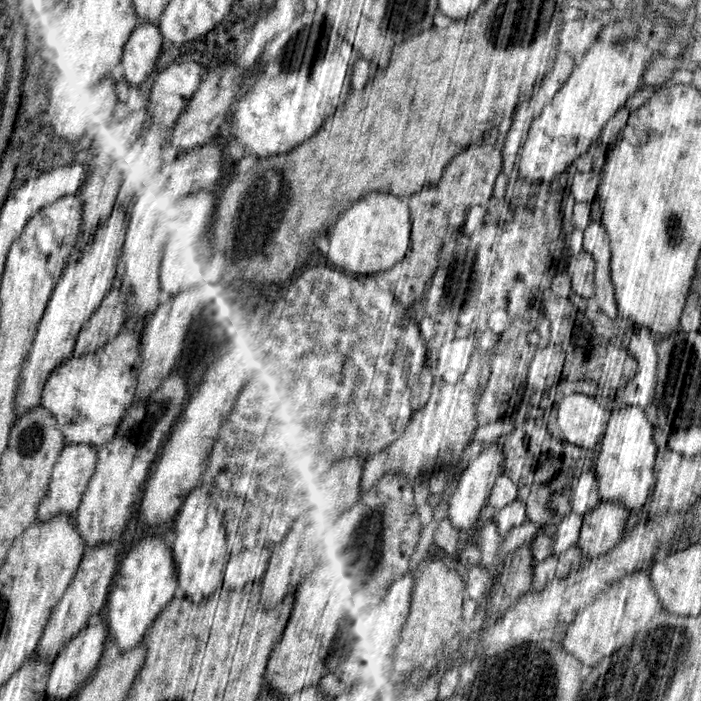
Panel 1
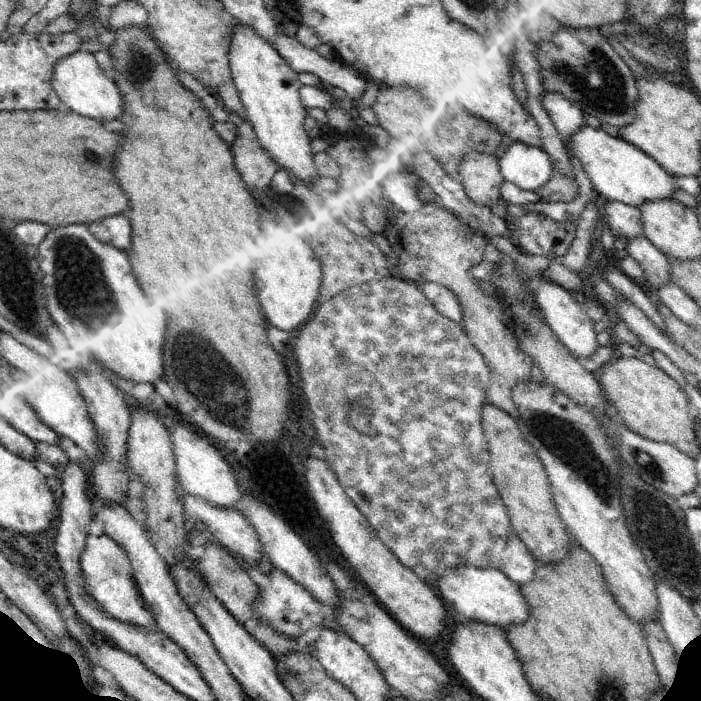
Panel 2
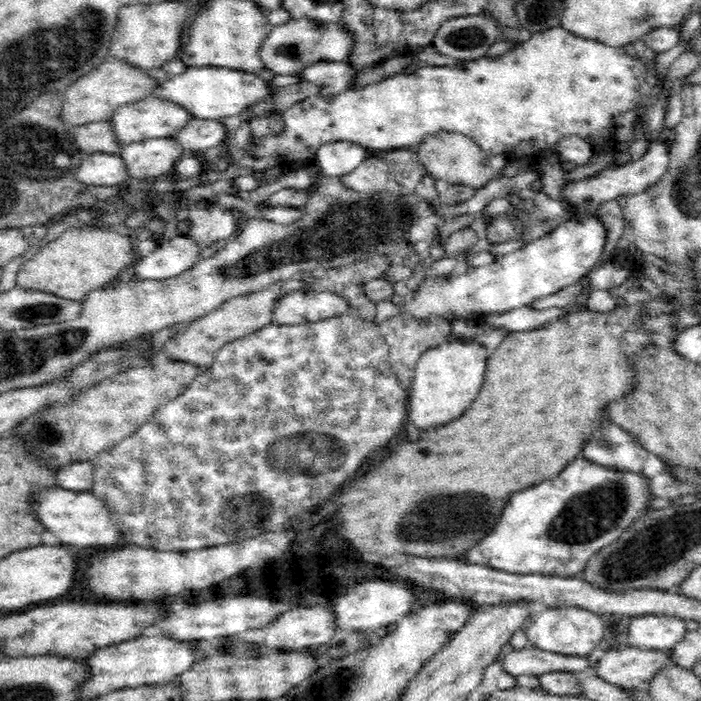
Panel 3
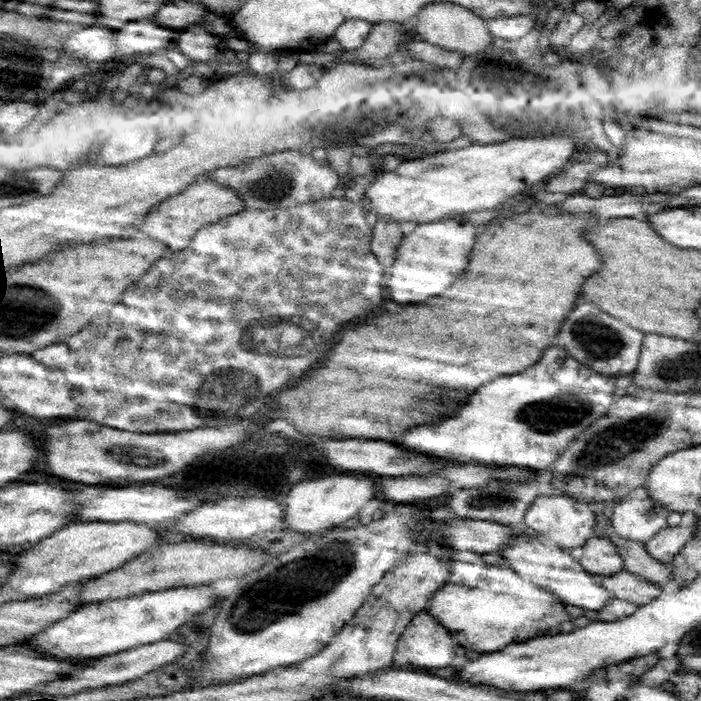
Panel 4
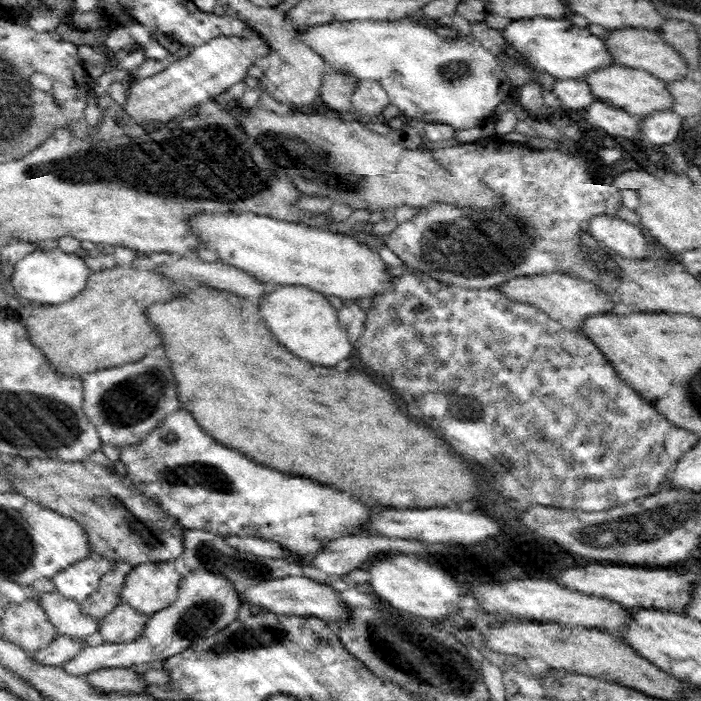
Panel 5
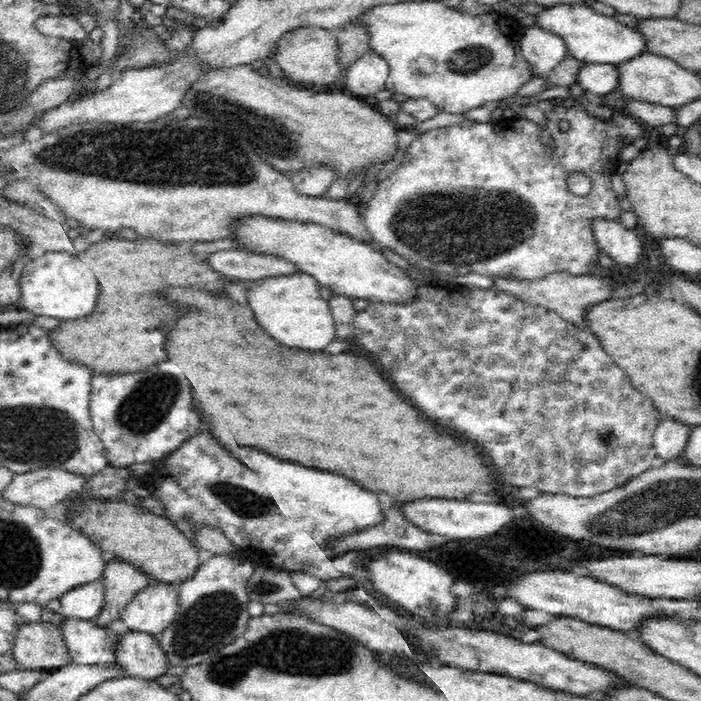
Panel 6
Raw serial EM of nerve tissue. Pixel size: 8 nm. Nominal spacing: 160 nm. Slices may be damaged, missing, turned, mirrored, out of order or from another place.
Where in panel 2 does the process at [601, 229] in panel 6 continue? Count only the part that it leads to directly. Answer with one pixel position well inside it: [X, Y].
[574, 329]

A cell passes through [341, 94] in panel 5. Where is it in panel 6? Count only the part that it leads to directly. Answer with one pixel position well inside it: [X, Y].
[353, 41]

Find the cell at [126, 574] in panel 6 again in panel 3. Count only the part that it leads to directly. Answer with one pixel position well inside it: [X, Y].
[675, 688]

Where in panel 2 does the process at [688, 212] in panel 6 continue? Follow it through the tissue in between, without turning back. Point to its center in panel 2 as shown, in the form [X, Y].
[651, 403]

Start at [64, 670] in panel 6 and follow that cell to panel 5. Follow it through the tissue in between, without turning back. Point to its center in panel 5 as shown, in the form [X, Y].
[205, 603]

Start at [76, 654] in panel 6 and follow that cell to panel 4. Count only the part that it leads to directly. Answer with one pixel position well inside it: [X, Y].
[663, 547]

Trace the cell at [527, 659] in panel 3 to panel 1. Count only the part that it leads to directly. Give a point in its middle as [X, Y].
[139, 54]

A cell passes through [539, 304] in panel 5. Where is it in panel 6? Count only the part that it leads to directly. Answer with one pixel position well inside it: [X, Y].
[570, 297]

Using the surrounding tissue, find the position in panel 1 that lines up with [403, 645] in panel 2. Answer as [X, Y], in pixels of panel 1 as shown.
[109, 534]

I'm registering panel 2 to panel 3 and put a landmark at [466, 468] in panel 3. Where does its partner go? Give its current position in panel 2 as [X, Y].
[232, 337]

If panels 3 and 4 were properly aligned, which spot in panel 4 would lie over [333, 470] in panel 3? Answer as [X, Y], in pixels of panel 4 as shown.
[325, 351]

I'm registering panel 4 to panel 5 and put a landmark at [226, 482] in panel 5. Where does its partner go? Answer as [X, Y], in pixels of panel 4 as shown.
[489, 419]

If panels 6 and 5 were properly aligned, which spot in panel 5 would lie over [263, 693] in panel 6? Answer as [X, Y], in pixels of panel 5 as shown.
[265, 679]

